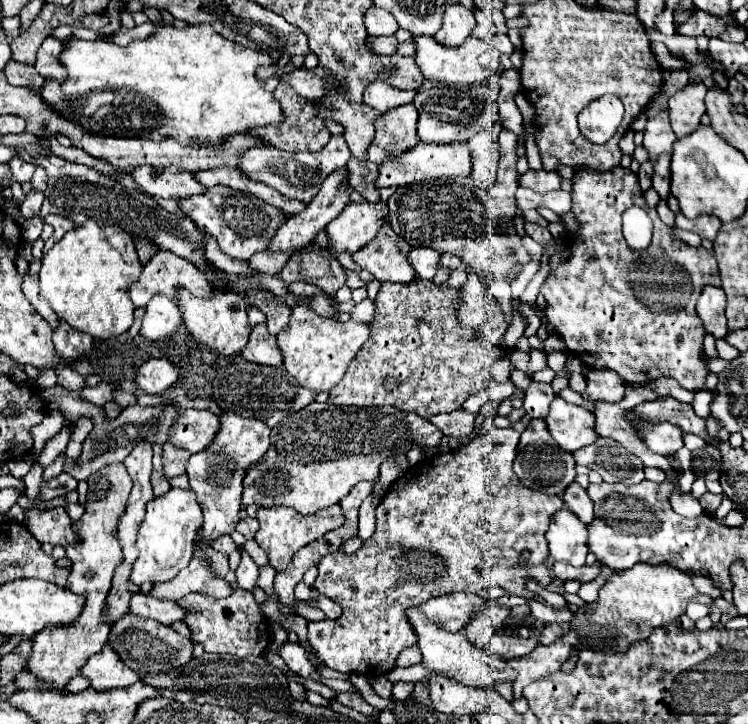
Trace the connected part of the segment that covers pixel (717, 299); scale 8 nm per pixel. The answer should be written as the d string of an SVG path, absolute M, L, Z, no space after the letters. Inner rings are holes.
M705 287L697 301L697 315L701 317L705 331L715 339L725 339L727 335L727 319L723 315L725 305L727 297L719 287Z

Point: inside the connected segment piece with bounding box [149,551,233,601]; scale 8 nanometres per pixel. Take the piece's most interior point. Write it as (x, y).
(197, 577)

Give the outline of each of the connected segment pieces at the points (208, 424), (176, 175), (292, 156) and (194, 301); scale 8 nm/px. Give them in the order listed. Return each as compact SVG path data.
M185 409L171 427L169 441L191 453L199 453L203 451L203 447L207 447L207 443L211 443L211 439L215 439L217 433L219 417L215 417L211 411Z
M143 165L137 167L133 177L139 183L139 187L153 195L153 197L163 197L163 199L185 199L191 195L201 195L203 191L207 191L205 185L201 185L193 173L183 171L179 167L165 167L163 175L153 177L151 175L153 167L151 165Z
M333 135L331 141L327 143L327 147L323 147L323 151L319 151L319 153L287 153L287 151L281 151L275 147L249 149L247 153L243 153L239 157L239 167L247 173L249 179L261 181L261 183L277 189L281 195L285 195L289 199L299 199L299 201L311 203L311 199L317 195L325 177L329 173L333 173L335 169L343 167L343 163L347 163L349 157L351 157L351 153L349 153L349 147L347 147L343 135Z
M179 291L179 307L183 311L183 323L187 331L191 331L193 339L225 357L239 355L247 345L247 337L251 333L251 325L247 319L247 301L241 295L231 293L217 293L213 297L199 299L189 295L187 291Z

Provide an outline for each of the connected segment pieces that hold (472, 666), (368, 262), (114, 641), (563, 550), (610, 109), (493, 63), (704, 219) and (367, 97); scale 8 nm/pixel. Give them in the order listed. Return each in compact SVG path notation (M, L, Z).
M411 607L407 611L409 621L415 629L415 633L419 635L419 649L423 653L423 665L431 671L447 671L453 675L455 681L467 685L467 687L487 687L487 685L499 685L499 683L507 683L513 681L517 677L517 671L513 667L509 667L509 663L493 651L481 649L477 645L473 645L461 631L459 633L449 633L443 631L443 627L435 627L417 607Z
M383 227L381 231L379 231L379 235L369 243L369 245L365 245L363 249L359 249L357 253L355 253L355 263L361 267L361 269L367 269L369 273L373 273L375 275L375 279L377 281L393 281L393 283L411 283L413 279L415 279L415 271L413 271L413 267L409 265L409 261L407 261L407 253L411 251L411 245L405 241L405 239L399 239L399 237L391 231L391 227Z
M127 613L123 619L119 619L111 627L107 643L111 643L117 655L123 659L123 663L127 663L127 667L137 671L139 675L167 673L175 667L181 667L183 663L187 663L193 657L193 645L189 637L175 633L171 627L161 625L159 621L137 617L131 613Z
M561 509L551 517L547 541L549 553L555 561L565 561L571 563L573 567L585 565L587 525L581 523L573 511Z
M615 95L591 101L579 113L579 129L593 143L607 143L623 119L623 103Z
M421 35L421 37L415 37L415 45L417 45L415 61L425 79L433 79L433 81L449 83L449 85L471 87L471 85L481 85L487 77L491 77L499 69L501 53L493 45L481 39L475 39L475 37L467 37L465 43L459 47L443 47L435 39Z
M683 213L677 215L675 219L675 227L679 229L687 229L687 231L693 231L697 235L701 235L703 239L715 239L715 235L719 233L719 227L721 227L721 221L711 217L711 215L699 215L699 219L693 219L689 221Z
M373 81L363 93L363 101L371 105L377 111L389 111L393 107L411 103L415 97L415 91L405 91L405 89L395 89L389 83L383 81Z

